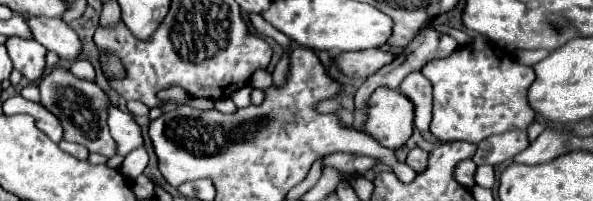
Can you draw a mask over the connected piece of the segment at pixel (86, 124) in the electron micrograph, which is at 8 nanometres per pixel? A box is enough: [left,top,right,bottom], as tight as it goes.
[38,65,116,157]

